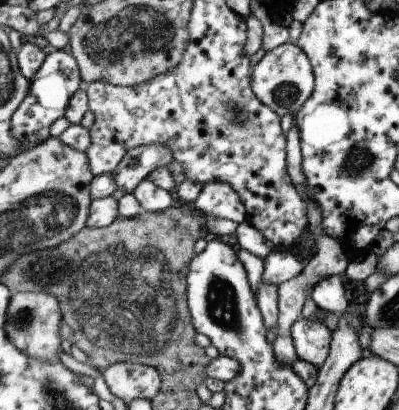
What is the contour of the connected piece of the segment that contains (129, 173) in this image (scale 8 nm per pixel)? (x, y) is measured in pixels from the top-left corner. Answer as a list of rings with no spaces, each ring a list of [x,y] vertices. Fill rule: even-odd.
[[[141,145],[129,149],[112,174],[117,186],[124,193],[134,193],[155,169],[168,167],[174,161],[172,150],[168,146]]]

